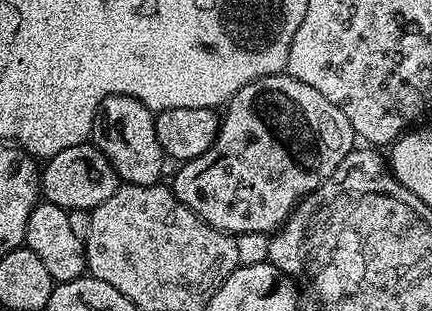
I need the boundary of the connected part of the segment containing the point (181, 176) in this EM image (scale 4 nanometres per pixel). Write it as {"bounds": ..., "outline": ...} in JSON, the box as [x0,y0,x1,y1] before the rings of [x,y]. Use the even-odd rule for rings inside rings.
{"bounds":[173,73,357,237],"outline":[[[286,73],[266,75],[245,85],[226,103],[213,145],[209,145],[201,157],[193,157],[180,166],[183,168],[175,175],[173,190],[189,210],[218,231],[236,237],[266,236],[286,224],[296,203],[313,194],[333,169],[345,161],[356,143],[357,136],[349,125],[349,117],[345,117],[333,101],[325,101],[313,85],[305,85],[305,81],[297,81]]]}

